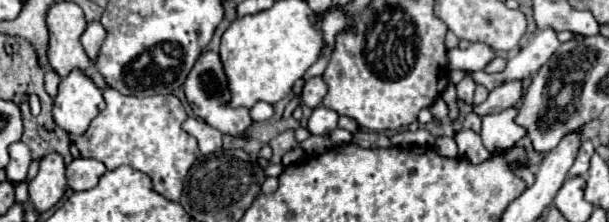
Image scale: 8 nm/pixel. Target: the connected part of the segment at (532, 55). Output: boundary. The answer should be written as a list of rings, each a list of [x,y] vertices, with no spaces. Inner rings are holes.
[[[539,30],[529,40],[521,52],[507,62],[507,68],[499,74],[487,74],[483,70],[479,72],[465,72],[465,70],[453,70],[453,84],[459,84],[463,78],[473,78],[475,84],[483,84],[487,90],[493,90],[495,86],[501,86],[509,80],[525,80],[533,76],[549,58],[555,54],[555,50],[561,46],[555,30]]]

